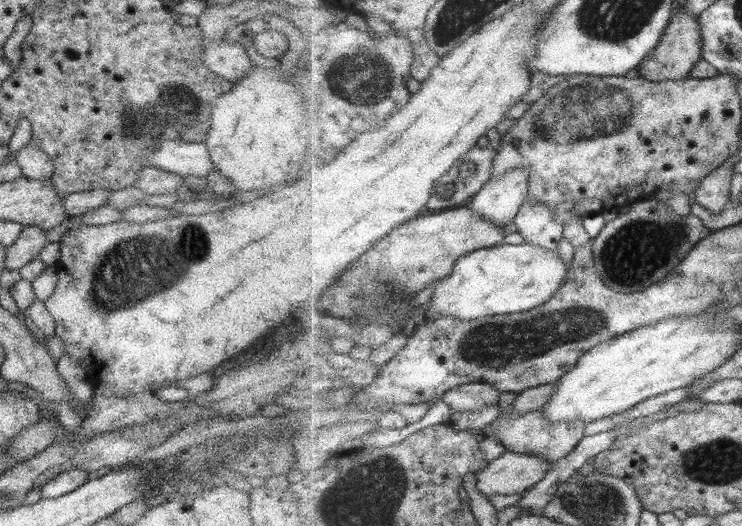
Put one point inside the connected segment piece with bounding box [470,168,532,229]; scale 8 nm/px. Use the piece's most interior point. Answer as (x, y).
(501, 200)

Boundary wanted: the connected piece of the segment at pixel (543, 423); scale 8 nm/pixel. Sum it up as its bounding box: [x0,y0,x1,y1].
[494,407,586,465]

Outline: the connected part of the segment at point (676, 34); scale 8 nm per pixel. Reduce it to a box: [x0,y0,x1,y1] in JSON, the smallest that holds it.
[639,10,704,82]

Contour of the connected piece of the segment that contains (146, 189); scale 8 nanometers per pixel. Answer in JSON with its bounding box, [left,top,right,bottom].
[133,167,186,195]

